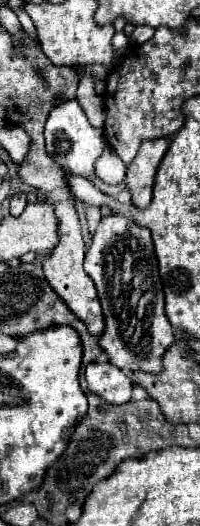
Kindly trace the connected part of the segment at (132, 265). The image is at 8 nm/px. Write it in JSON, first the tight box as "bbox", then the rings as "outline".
{"bbox":[84,214,174,372],"outline":[[[118,214],[102,218],[86,252],[84,270],[94,280],[104,310],[106,326],[100,346],[110,356],[110,362],[124,372],[160,372],[162,354],[174,342],[174,330],[164,312],[164,292],[150,230]]]}

